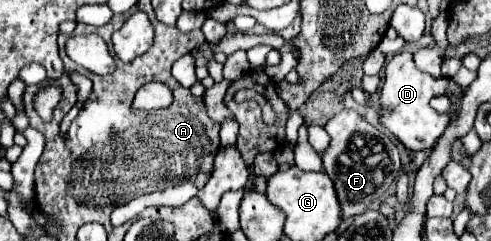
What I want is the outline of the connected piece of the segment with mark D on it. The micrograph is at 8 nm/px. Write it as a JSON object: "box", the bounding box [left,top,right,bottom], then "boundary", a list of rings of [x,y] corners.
{"box":[380,51,448,151],"boundary":[[[400,51],[384,65],[384,85],[380,89],[380,123],[408,149],[430,151],[440,135],[446,131],[448,117],[432,111],[428,101],[436,95],[444,95],[448,79],[434,79],[428,73],[416,69],[410,51]]]}

